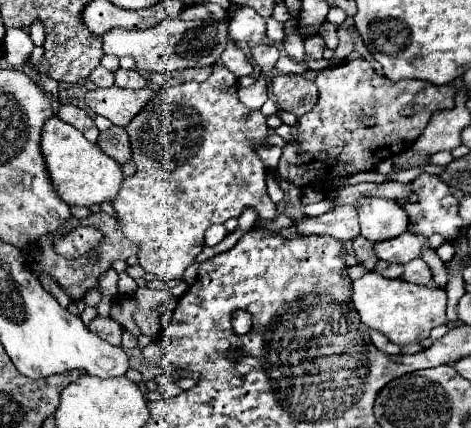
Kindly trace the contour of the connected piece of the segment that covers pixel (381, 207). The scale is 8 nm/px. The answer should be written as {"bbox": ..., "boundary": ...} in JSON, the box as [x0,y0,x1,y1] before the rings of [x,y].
{"bbox":[356,198,408,242],"boundary":[[[362,198],[356,202],[360,232],[370,242],[394,238],[408,228],[408,214],[400,204],[386,198]]]}

